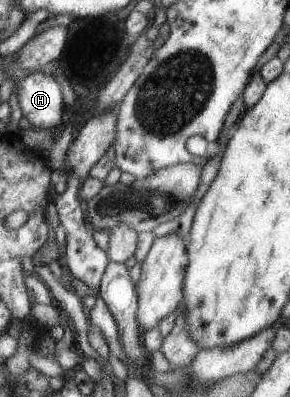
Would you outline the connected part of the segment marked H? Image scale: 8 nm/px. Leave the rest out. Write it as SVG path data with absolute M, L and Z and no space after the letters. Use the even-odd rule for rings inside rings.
M33 72L17 83L17 101L22 117L32 128L49 131L63 113L63 95L59 83L51 75Z

